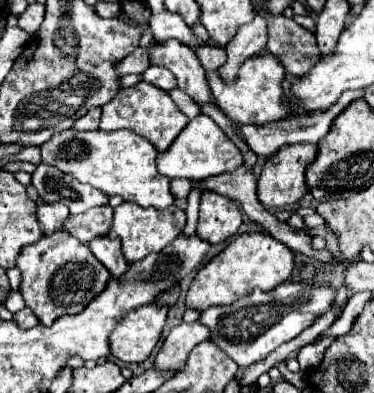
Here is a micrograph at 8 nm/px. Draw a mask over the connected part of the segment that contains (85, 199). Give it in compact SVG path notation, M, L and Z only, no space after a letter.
M40 162L32 172L32 184L44 202L62 202L70 208L70 214L86 212L88 208L108 204L108 196L100 190L74 180L70 174L62 174L56 166Z

